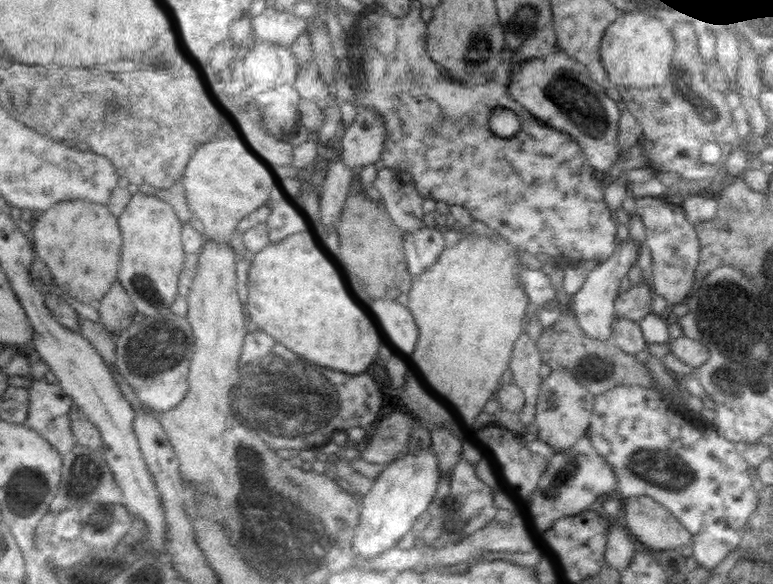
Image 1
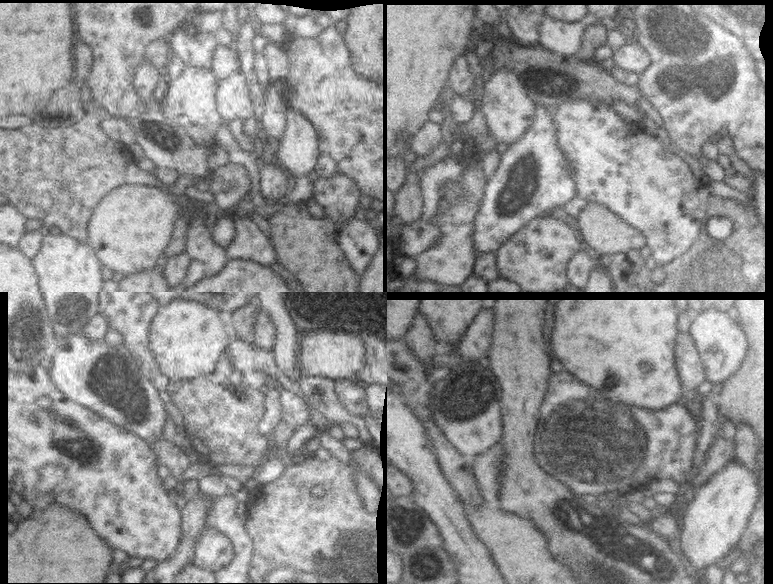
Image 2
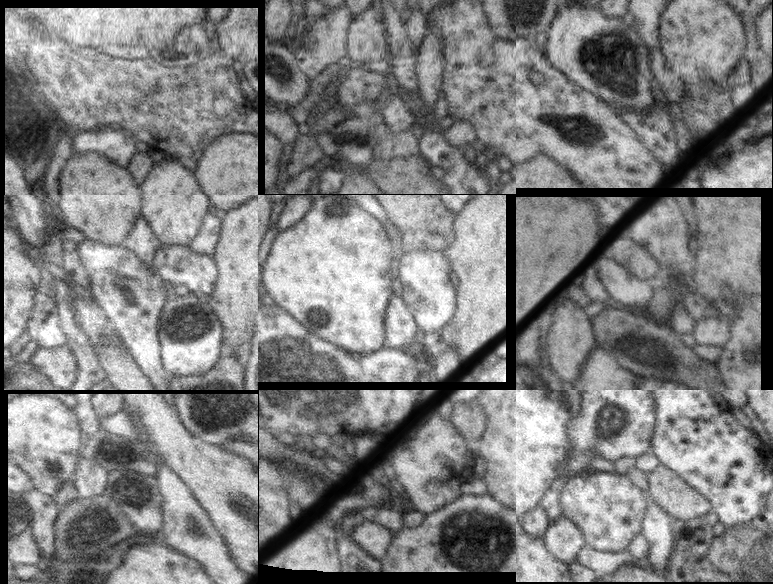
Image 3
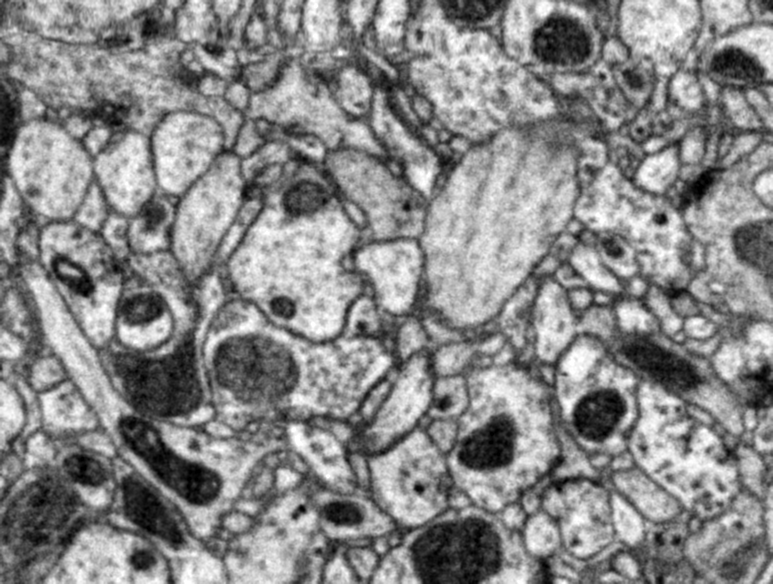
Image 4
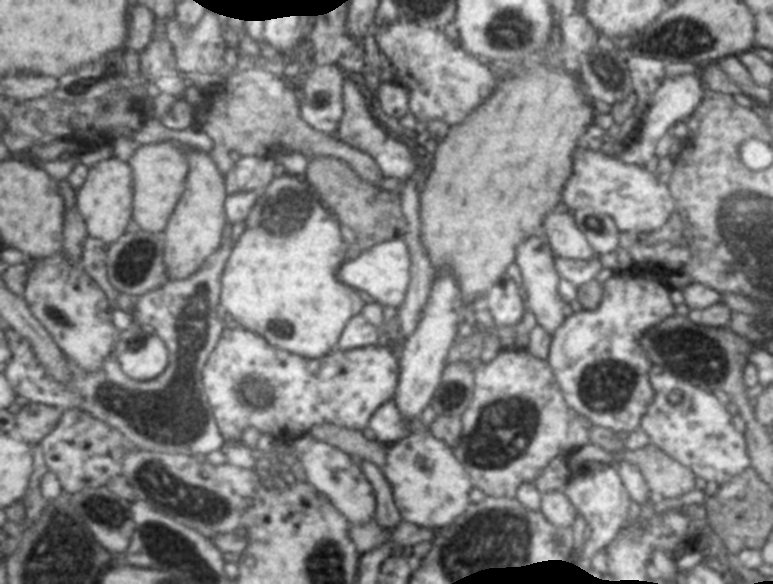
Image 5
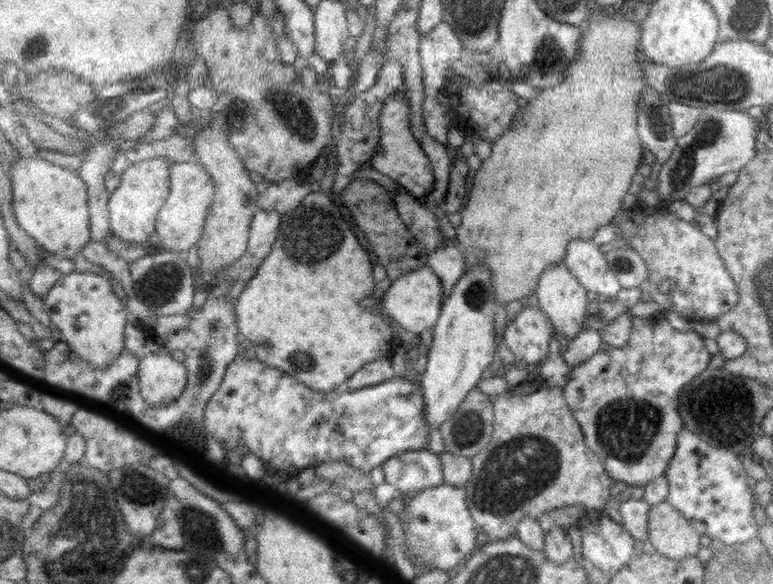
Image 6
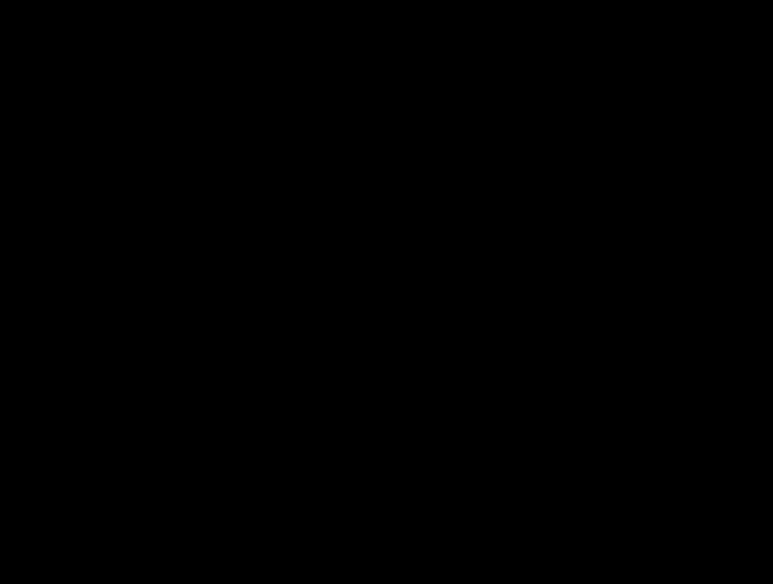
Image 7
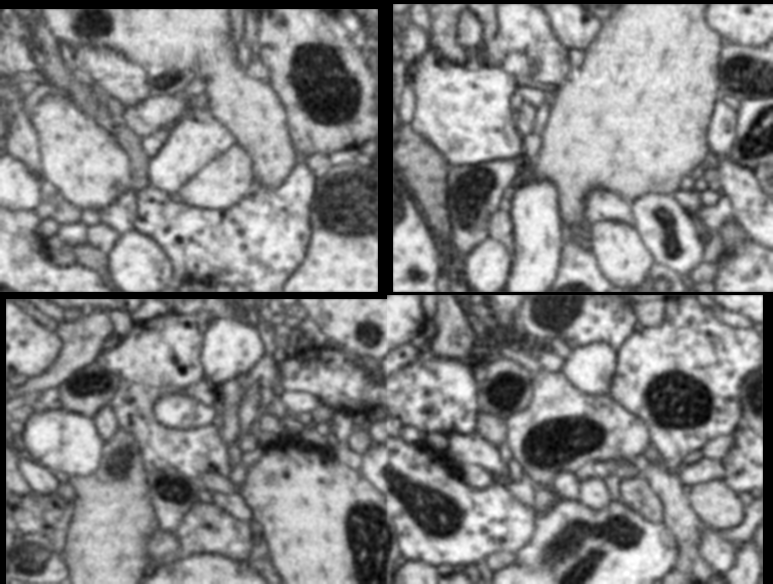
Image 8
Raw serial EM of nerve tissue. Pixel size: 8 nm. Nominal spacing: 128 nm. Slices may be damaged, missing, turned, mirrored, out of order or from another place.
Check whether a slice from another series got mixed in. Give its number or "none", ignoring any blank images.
none

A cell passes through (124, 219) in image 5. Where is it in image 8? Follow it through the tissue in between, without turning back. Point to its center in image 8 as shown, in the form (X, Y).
(198, 139)

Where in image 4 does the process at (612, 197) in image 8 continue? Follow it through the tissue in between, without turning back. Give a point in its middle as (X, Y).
(584, 260)

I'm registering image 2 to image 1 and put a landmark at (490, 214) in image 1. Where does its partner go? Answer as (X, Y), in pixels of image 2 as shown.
(51, 510)

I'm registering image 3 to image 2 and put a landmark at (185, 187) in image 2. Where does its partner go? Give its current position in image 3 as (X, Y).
(306, 129)

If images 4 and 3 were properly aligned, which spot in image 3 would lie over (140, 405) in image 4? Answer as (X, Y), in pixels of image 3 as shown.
(195, 427)

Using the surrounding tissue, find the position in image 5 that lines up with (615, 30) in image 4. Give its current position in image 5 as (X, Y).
(572, 13)

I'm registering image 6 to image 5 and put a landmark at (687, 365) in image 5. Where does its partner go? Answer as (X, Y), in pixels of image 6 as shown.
(706, 416)

